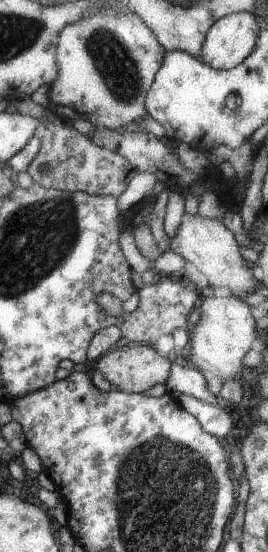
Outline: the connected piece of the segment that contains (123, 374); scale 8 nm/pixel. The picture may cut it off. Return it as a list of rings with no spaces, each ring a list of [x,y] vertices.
[[[134,344],[134,347],[116,348],[102,355],[94,363],[98,370],[117,390],[142,394],[158,384],[164,384],[170,361],[160,357],[152,347]]]

